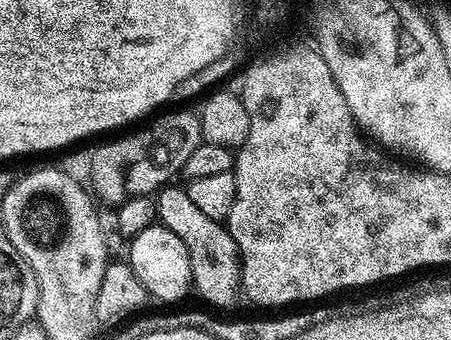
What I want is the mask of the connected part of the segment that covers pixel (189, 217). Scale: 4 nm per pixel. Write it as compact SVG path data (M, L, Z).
M169 183L155 194L156 216L159 224L165 225L182 243L186 243L186 251L190 255L190 271L192 272L192 289L201 297L205 306L216 311L226 311L242 293L240 284L240 252L230 235L228 225L224 221L210 219L190 199L187 188Z

